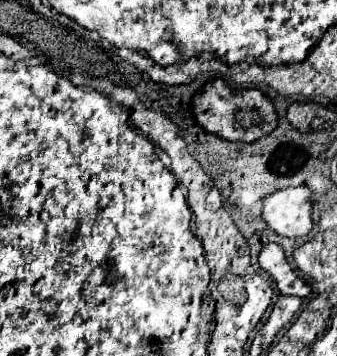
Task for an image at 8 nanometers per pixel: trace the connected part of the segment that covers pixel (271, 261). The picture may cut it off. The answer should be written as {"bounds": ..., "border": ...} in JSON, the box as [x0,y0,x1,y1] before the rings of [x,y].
{"bounds":[258,243,310,297],"border":[[[266,243],[258,255],[258,265],[276,281],[276,287],[282,295],[306,297],[310,293],[310,287],[296,275],[296,271],[286,261],[280,245]]]}

